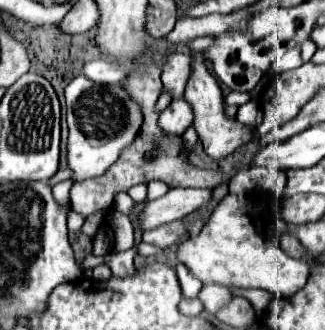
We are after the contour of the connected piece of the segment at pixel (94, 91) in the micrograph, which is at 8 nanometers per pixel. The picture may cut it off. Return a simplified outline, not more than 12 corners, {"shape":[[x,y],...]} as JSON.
{"shape":[[122,85],[66,87],[70,181],[98,177],[140,131]]}

